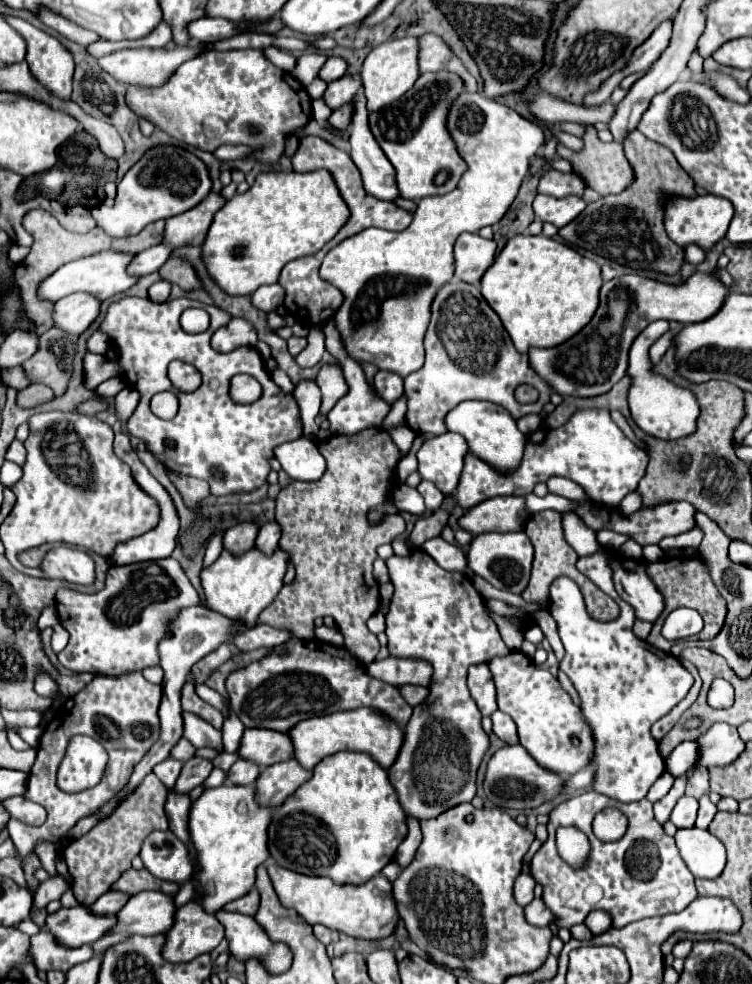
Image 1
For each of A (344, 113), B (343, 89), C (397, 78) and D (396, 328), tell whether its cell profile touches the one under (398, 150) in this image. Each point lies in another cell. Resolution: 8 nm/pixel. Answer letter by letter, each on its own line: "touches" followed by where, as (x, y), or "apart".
A: apart
B: apart
C: touches (396, 99)
D: touches (457, 150)

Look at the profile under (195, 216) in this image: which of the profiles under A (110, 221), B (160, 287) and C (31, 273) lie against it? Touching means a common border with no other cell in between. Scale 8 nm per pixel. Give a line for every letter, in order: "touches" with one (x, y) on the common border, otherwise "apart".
A: touches (188, 209)
B: apart
C: touches (164, 230)

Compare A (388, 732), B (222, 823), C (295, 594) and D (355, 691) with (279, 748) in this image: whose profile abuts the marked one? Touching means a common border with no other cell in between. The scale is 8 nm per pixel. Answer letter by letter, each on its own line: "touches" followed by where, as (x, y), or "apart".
A: touches (292, 744)
B: apart
C: apart
D: touches (268, 728)

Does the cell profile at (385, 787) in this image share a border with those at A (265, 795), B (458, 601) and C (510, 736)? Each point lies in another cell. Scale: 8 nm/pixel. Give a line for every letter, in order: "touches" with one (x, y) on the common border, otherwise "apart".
A: touches (295, 791)
B: touches (396, 793)
C: apart

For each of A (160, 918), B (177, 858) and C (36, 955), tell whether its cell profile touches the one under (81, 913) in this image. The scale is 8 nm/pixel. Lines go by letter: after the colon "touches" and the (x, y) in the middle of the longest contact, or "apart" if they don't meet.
A: touches (116, 923)
B: apart
C: touches (62, 942)

